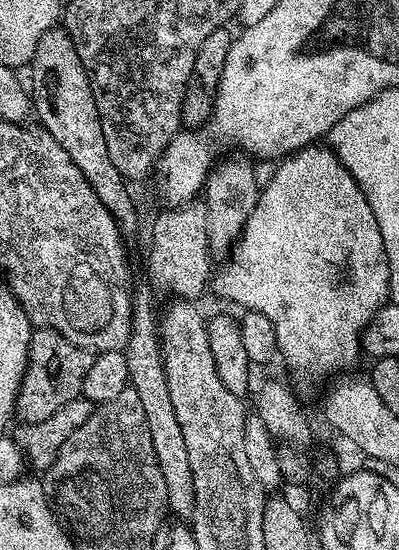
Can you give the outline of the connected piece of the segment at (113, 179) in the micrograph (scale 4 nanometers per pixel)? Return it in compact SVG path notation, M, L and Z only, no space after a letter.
M52 26L49 31L42 33L42 37L34 49L34 57L30 64L31 71L32 109L35 118L40 118L39 126L51 133L54 141L58 141L58 145L62 145L62 149L66 149L66 153L70 153L70 161L74 161L74 165L78 165L78 169L82 169L82 175L86 177L86 181L90 181L90 185L98 193L98 199L102 201L102 205L106 205L106 209L116 218L121 228L125 232L134 230L136 203L132 200L131 193L128 192L129 184L122 177L122 173L118 173L114 161L110 161L110 149L106 149L106 133L102 133L102 121L98 117L98 105L94 101L88 74L82 65L82 57L78 57L78 53L74 49L74 41L68 36L68 32L63 26Z

